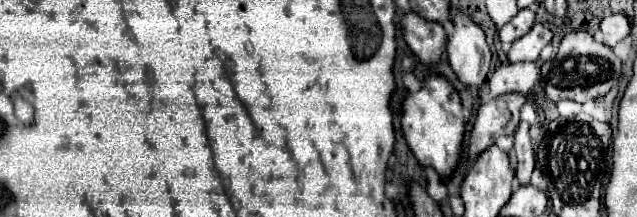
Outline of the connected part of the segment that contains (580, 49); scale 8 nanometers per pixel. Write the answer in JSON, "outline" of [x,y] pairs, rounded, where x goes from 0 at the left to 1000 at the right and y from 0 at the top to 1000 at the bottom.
{"outline":[[[893,152],[881,180],[878,244],[868,281],[849,309],[849,401],[865,465],[900,456],[918,475],[925,456],[947,447],[975,355],[975,281],[947,198],[937,198],[925,152]]]}

